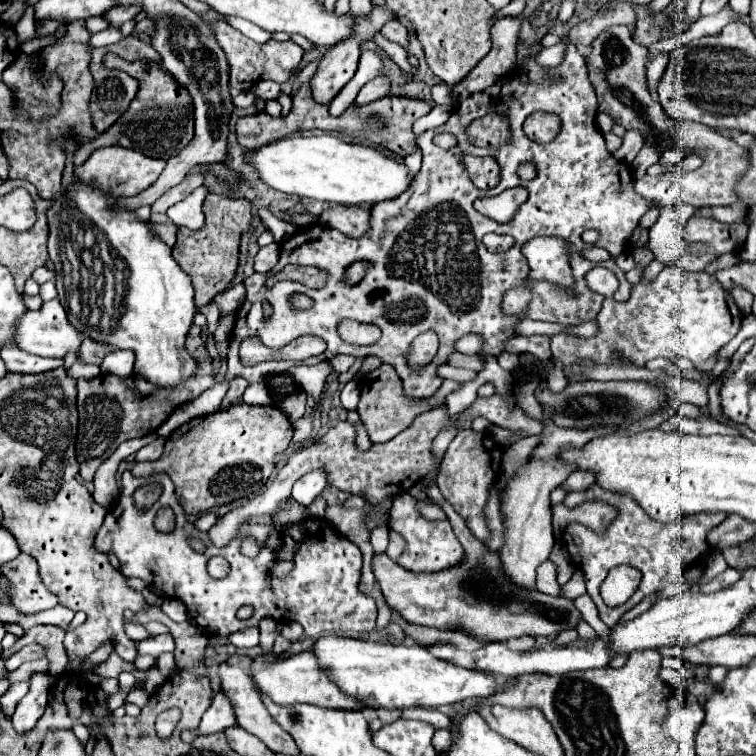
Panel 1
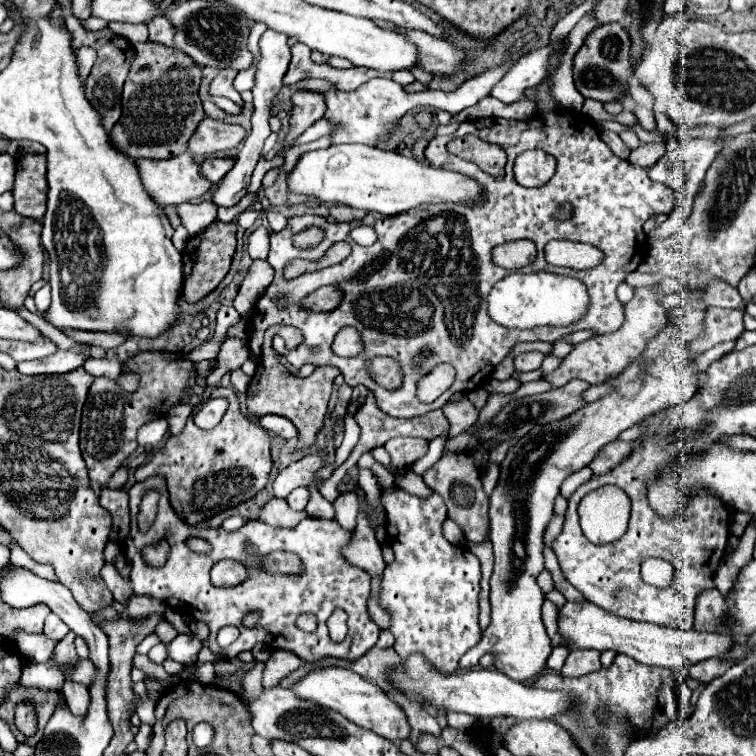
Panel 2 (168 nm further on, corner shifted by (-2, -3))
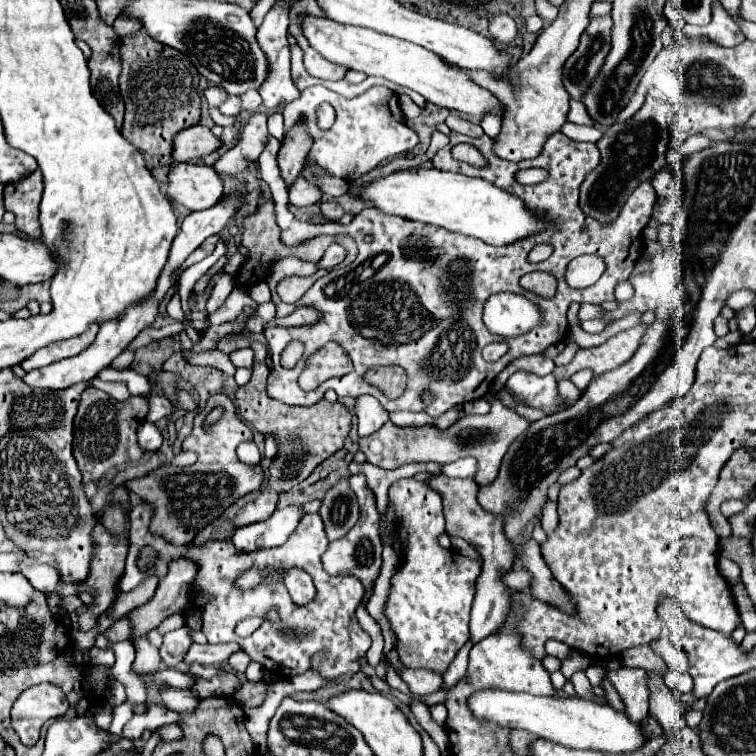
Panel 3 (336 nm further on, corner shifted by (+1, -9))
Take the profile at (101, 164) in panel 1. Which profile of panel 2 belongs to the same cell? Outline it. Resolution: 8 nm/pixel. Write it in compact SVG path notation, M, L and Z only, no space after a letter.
M182 153L182 155L166 159L166 161L136 159L134 163L138 167L138 173L140 173L140 179L142 179L146 193L152 197L152 201L156 201L162 207L184 203L184 201L194 201L196 197L204 195L204 191L208 191L210 185L212 185L206 179L202 179L200 165L188 153Z

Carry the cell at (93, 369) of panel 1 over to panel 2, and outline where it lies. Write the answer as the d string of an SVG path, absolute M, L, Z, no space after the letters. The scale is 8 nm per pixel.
M88 359L84 363L84 369L92 377L110 377L110 379L116 379L116 375L120 375L120 367L122 367L122 363L116 361L116 359Z

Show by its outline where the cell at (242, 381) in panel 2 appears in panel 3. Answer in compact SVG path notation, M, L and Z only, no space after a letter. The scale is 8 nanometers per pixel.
M218 349L205 353L195 353L191 350L186 354L186 360L194 365L212 366L221 369L229 375L235 373L235 367L231 365L229 356Z

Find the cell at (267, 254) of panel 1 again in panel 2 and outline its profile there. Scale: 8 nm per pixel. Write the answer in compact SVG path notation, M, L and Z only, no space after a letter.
M254 261L250 265L246 279L242 281L242 287L240 287L236 299L234 299L234 309L242 317L248 315L272 279L274 279L272 265L268 265L268 261Z

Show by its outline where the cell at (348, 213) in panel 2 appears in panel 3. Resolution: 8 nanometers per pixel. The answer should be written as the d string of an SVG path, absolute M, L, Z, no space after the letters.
M325 201L325 203L321 203L321 213L327 217L327 219L331 219L331 221L337 221L337 219L341 219L343 217L343 207L341 205L337 205L335 201Z

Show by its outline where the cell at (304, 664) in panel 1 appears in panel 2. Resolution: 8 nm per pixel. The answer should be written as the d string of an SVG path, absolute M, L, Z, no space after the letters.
M336 665L312 669L306 677L302 677L298 683L294 683L290 691L296 693L304 701L312 701L312 703L328 707L336 713L342 713L342 717L346 717L348 721L352 721L364 729L370 729L370 731L382 735L384 739L394 741L396 745L400 739L406 739L410 735L410 727L406 723L402 709L386 695L386 691L382 691L378 685L370 683L368 679L360 677L358 673L354 673L350 669L336 667Z

